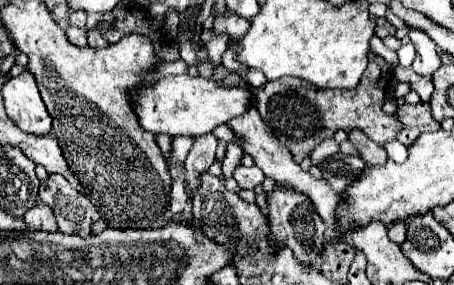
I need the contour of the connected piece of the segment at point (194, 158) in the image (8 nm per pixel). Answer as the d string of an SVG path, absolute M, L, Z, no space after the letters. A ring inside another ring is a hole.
M207 134L207 136L197 136L195 138L195 146L191 148L187 160L185 160L185 170L187 170L187 186L189 190L195 190L199 180L195 178L195 172L203 172L207 170L213 160L215 160L216 152L216 137L213 134Z

